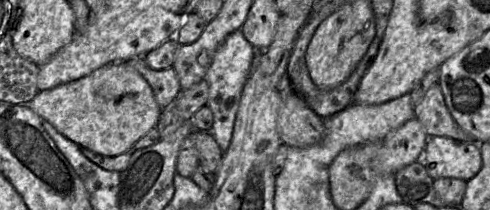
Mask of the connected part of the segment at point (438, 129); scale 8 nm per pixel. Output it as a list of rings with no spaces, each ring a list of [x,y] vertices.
[[[439,84],[427,90],[423,100],[415,107],[415,117],[423,125],[428,137],[447,137],[460,142],[474,142],[453,119]]]

